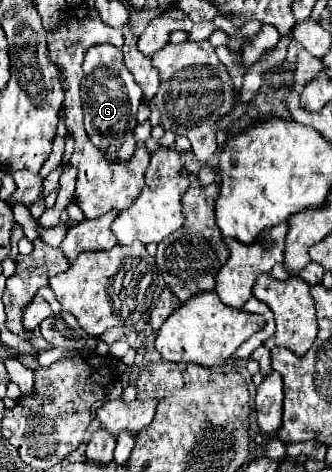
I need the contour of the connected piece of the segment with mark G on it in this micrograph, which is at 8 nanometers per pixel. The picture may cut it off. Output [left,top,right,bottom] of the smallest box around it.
[82,43,142,157]

